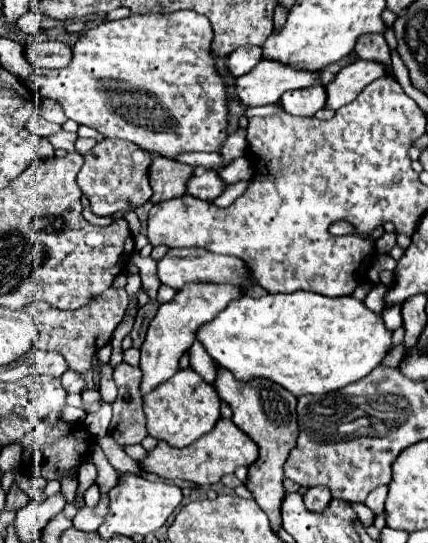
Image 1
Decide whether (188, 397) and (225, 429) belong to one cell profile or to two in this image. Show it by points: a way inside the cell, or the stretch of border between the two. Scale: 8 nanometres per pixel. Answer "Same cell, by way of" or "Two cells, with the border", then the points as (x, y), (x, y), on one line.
Two cells, with the border (159, 441), (167, 442), (176, 448), (185, 448), (199, 440), (204, 434), (207, 434), (221, 417)

